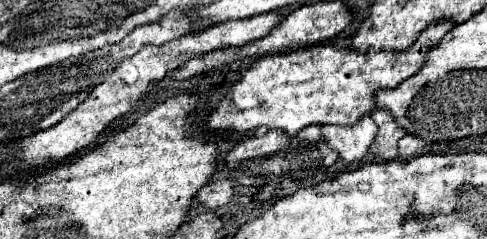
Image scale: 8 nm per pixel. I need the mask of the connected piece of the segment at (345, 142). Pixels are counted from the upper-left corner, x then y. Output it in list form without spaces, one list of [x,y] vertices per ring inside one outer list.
[[[364,116],[354,126],[322,126],[322,134],[332,150],[336,150],[342,160],[356,162],[362,160],[376,138],[376,124],[370,116]]]

